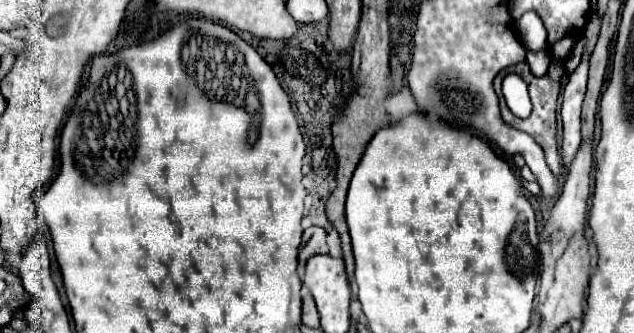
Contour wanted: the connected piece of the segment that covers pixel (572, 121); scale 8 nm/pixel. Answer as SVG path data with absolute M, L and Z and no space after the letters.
M584 59L576 71L570 75L570 81L562 93L562 161L568 169L580 143L580 107L586 93L586 79L588 79L588 59Z

